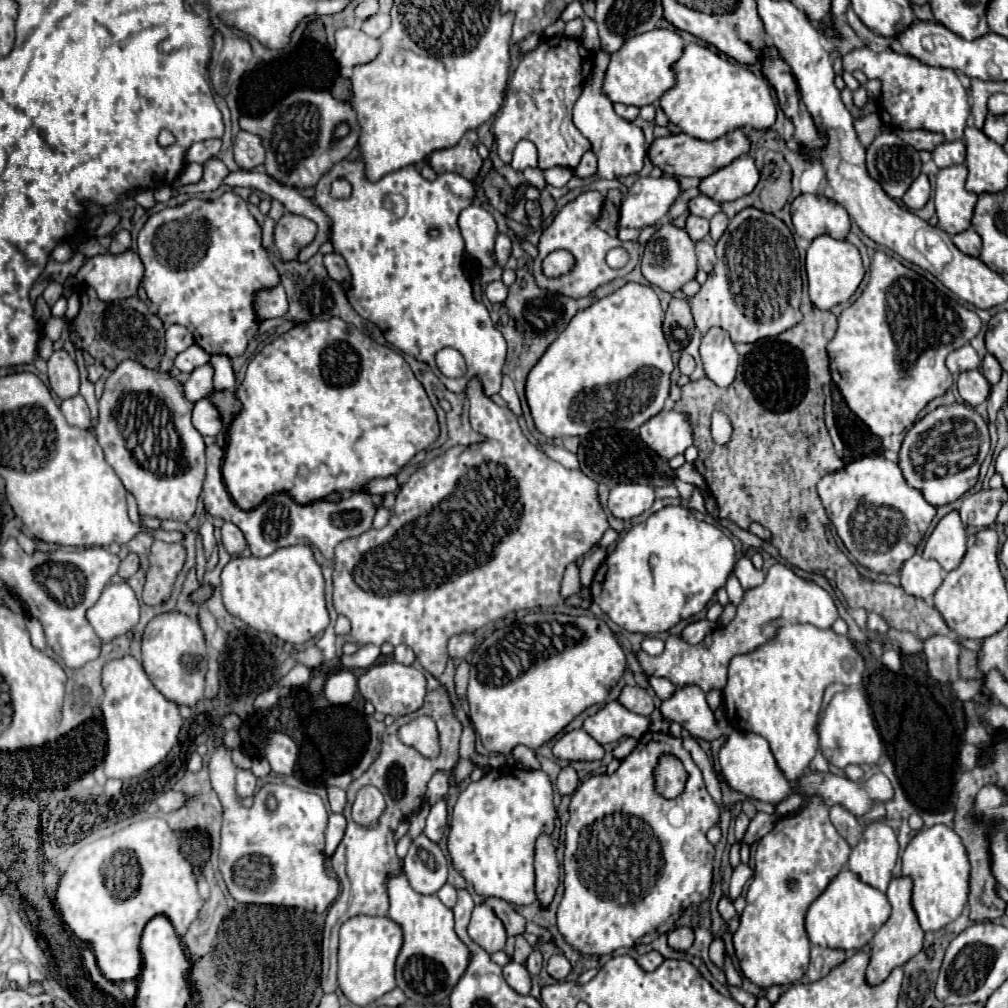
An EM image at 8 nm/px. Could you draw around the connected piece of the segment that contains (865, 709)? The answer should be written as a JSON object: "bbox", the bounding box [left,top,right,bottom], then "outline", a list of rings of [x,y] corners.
{"bbox":[818,688,882,768],"outline":[[[858,688],[834,694],[830,704],[818,716],[818,740],[824,758],[836,768],[846,768],[850,764],[876,764],[882,756],[882,740],[874,728],[874,718],[866,700],[866,694]]]}

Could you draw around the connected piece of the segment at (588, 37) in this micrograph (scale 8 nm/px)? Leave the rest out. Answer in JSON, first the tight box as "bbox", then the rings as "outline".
{"bbox":[580,16,600,52],"outline":[[[584,16],[584,34],[582,34],[580,42],[584,42],[584,46],[592,52],[600,50],[600,38],[598,38],[598,32],[596,32],[596,22],[586,18],[586,16]]]}

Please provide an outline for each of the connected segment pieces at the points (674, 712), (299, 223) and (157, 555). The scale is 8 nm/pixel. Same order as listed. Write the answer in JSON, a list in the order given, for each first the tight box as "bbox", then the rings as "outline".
[{"bbox":[660,684,732,740],"outline":[[[692,684],[676,688],[674,694],[662,702],[660,714],[668,722],[678,722],[694,738],[714,740],[732,730],[726,720],[720,720],[720,726],[716,724],[714,714],[706,704],[706,694]]]},{"bbox":[274,212,316,260],"outline":[[[286,212],[274,228],[274,244],[282,260],[292,260],[316,236],[316,224],[304,216]]]},{"bbox":[142,540,186,606],"outline":[[[154,540],[152,556],[150,556],[150,570],[146,574],[146,584],[144,584],[144,594],[142,594],[144,604],[156,606],[168,600],[172,592],[172,584],[184,566],[184,558],[186,558],[186,550],[180,544]]]}]

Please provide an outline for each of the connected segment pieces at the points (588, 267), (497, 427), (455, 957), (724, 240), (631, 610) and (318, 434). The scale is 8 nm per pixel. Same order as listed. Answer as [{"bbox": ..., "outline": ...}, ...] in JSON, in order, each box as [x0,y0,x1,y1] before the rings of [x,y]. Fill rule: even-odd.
[{"bbox":[532,192,640,300],"outline":[[[584,192],[584,194],[580,194],[574,202],[568,202],[568,204],[554,216],[554,222],[542,232],[540,244],[538,244],[540,254],[538,254],[538,258],[534,260],[534,266],[532,266],[532,270],[534,270],[534,280],[536,280],[536,284],[538,284],[542,290],[560,292],[560,294],[564,294],[564,296],[570,296],[570,298],[576,298],[576,300],[578,300],[578,298],[584,298],[584,296],[592,294],[598,286],[602,286],[602,284],[606,284],[606,282],[610,282],[610,280],[614,280],[614,278],[618,278],[618,276],[626,276],[626,274],[632,272],[634,266],[640,262],[638,244],[636,244],[636,242],[622,242],[622,240],[610,236],[608,232],[600,230],[600,228],[594,224],[594,220],[596,220],[598,214],[600,214],[600,208],[602,208],[602,194],[600,194],[600,192]],[[616,246],[622,246],[622,248],[628,250],[628,254],[630,254],[628,264],[626,264],[624,268],[618,268],[618,270],[614,270],[614,268],[610,268],[610,266],[606,264],[606,254],[608,254],[608,250],[610,250],[610,248],[616,248]],[[560,248],[570,250],[570,252],[574,254],[576,266],[574,266],[574,270],[572,270],[568,276],[562,276],[562,278],[546,278],[546,276],[542,274],[542,270],[540,270],[542,260],[544,260],[550,252],[560,250]]]},{"bbox":[332,378,602,678],"outline":[[[478,378],[468,380],[466,394],[470,400],[470,424],[476,432],[482,432],[488,440],[482,444],[472,444],[472,446],[452,446],[442,456],[438,456],[432,462],[428,462],[426,466],[418,468],[410,476],[410,480],[400,488],[400,492],[396,494],[392,518],[384,528],[380,528],[380,530],[372,528],[360,536],[348,538],[336,546],[336,564],[334,564],[334,574],[332,574],[332,580],[334,580],[332,604],[338,614],[342,614],[350,620],[350,624],[352,624],[350,636],[358,644],[376,644],[376,646],[382,646],[384,642],[390,642],[392,646],[406,644],[414,650],[422,668],[426,672],[430,672],[434,678],[440,678],[446,668],[446,660],[448,660],[446,642],[452,634],[474,632],[474,630],[482,628],[484,624],[506,616],[508,612],[530,610],[530,608],[548,608],[548,606],[562,604],[564,600],[560,598],[560,580],[562,580],[564,568],[570,562],[576,562],[578,558],[582,558],[592,546],[596,546],[592,542],[598,542],[598,538],[600,538],[600,530],[596,530],[596,520],[598,520],[602,508],[598,502],[596,482],[590,480],[580,470],[564,468],[562,464],[550,460],[544,452],[534,448],[528,442],[528,438],[522,434],[512,410],[496,406],[488,396],[484,396],[484,388]]]},{"bbox":[386,870,468,1004],"outline":[[[402,870],[388,878],[386,892],[390,898],[388,918],[404,932],[404,944],[396,958],[396,986],[416,1004],[440,1004],[450,996],[468,966],[468,948],[454,932],[452,910],[446,908],[438,896],[414,892]]]},{"bbox":[692,208,802,342],"outline":[[[758,208],[738,212],[722,238],[716,242],[718,262],[696,296],[692,314],[696,328],[706,334],[710,328],[724,328],[732,342],[756,342],[778,336],[802,320],[800,258],[788,226]]]},{"bbox":[590,504,736,636],"outline":[[[678,504],[678,506],[664,506],[660,512],[654,512],[648,520],[636,524],[636,526],[630,528],[624,536],[620,536],[620,540],[616,542],[614,550],[608,554],[608,558],[604,560],[604,564],[600,564],[600,568],[596,570],[594,580],[592,580],[592,586],[590,586],[590,594],[592,594],[592,600],[594,600],[618,626],[622,626],[622,628],[628,630],[628,632],[638,632],[638,634],[652,636],[652,634],[658,634],[658,632],[666,632],[666,630],[670,630],[672,626],[676,626],[680,620],[698,614],[698,612],[710,602],[710,598],[714,596],[714,592],[720,590],[720,588],[726,584],[726,578],[728,578],[728,574],[730,574],[732,568],[734,568],[734,562],[736,562],[736,558],[734,558],[734,542],[732,542],[720,528],[698,520],[698,518],[692,514],[692,510],[690,510],[688,506],[684,506],[684,504]]]},{"bbox":[222,318,438,510],"outline":[[[342,318],[312,320],[306,324],[298,324],[292,330],[288,330],[286,334],[278,336],[274,342],[270,342],[262,352],[258,352],[252,358],[252,362],[248,364],[246,376],[244,376],[240,388],[236,390],[236,396],[242,402],[242,410],[240,410],[238,418],[234,418],[230,432],[228,432],[228,448],[226,448],[226,456],[224,456],[224,464],[222,464],[222,476],[224,476],[224,484],[230,492],[230,496],[242,510],[250,510],[250,508],[258,506],[268,494],[274,494],[280,490],[292,494],[292,498],[296,498],[296,502],[300,502],[300,504],[320,500],[320,498],[324,498],[332,492],[340,492],[340,490],[362,490],[372,478],[398,474],[400,468],[414,454],[426,450],[428,444],[432,444],[438,436],[436,412],[434,412],[422,384],[416,380],[410,366],[406,364],[406,360],[396,350],[374,342],[372,338],[362,334],[354,324],[344,322]]]}]

